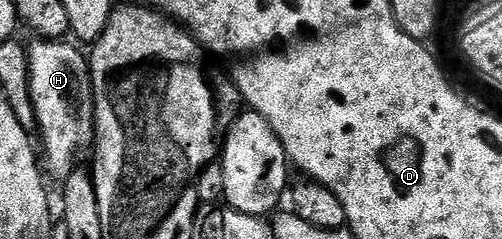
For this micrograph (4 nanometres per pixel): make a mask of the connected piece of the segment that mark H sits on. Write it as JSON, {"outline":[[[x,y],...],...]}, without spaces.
{"outline":[[[35,40],[29,46],[30,109],[35,109],[43,146],[55,162],[67,162],[78,146],[92,141],[95,132],[95,99],[91,96],[88,59],[67,40]]]}

